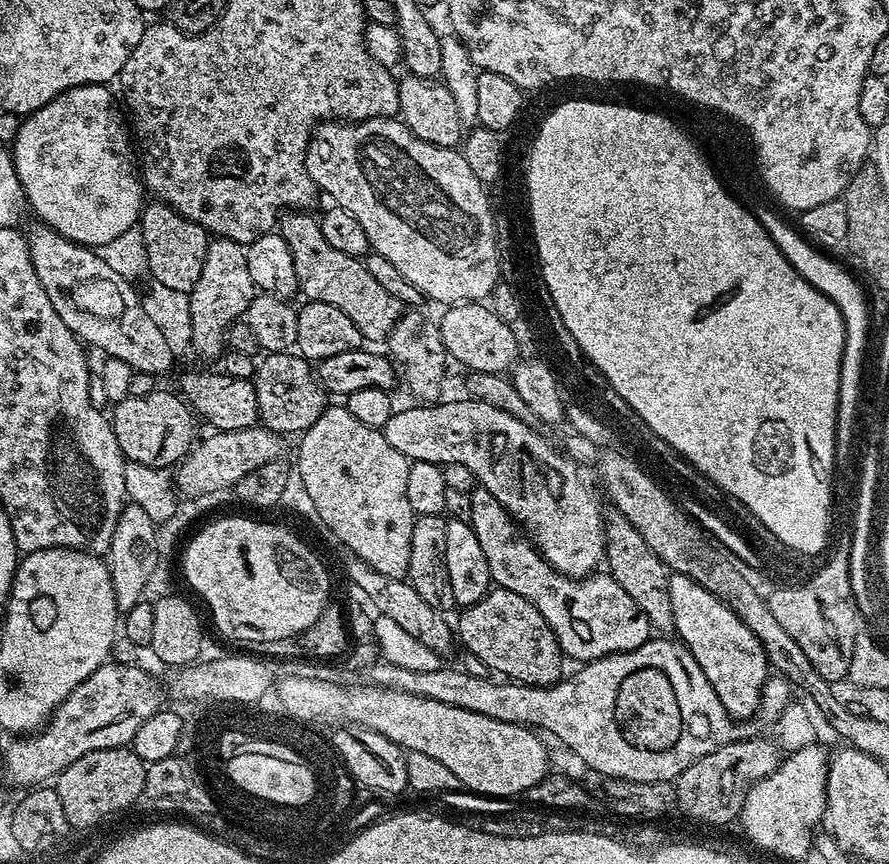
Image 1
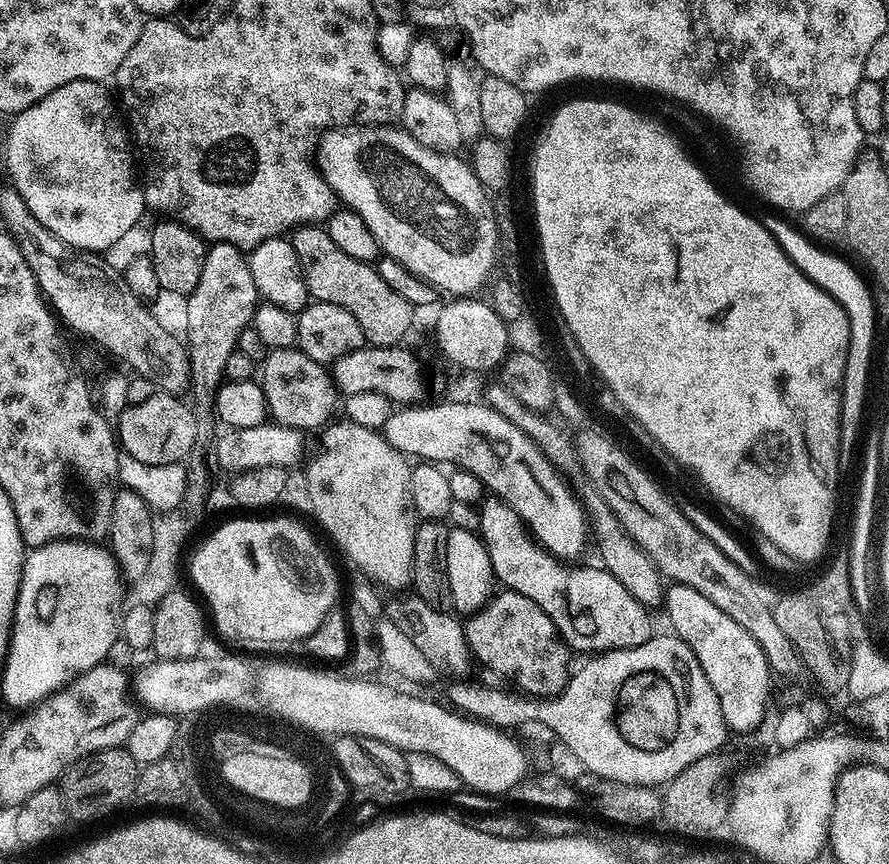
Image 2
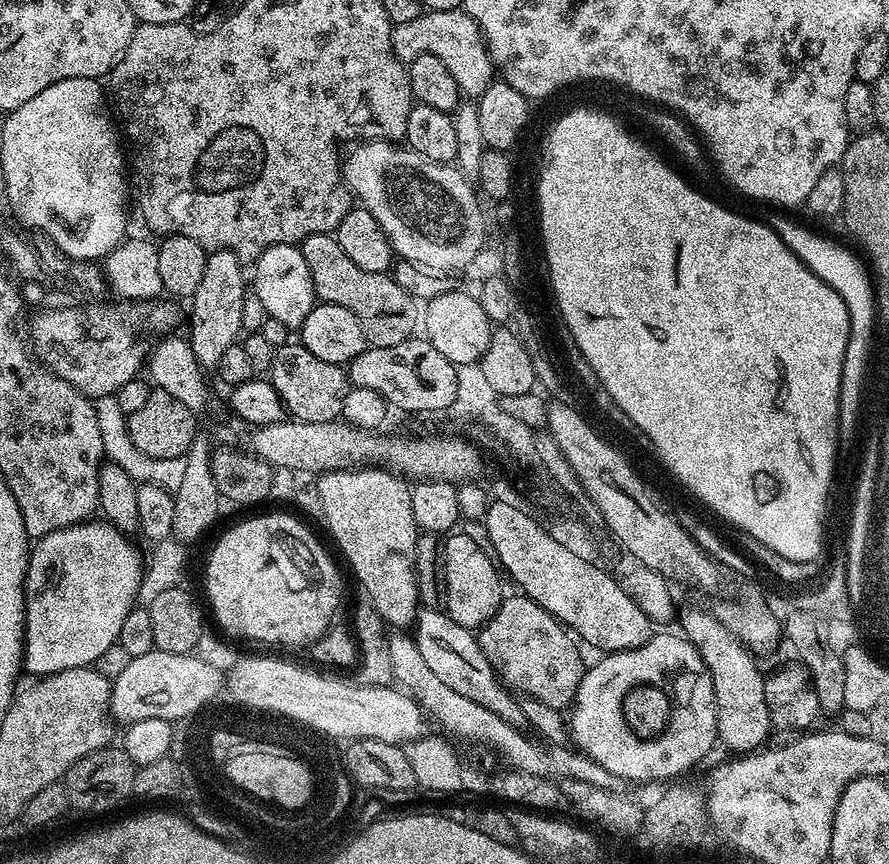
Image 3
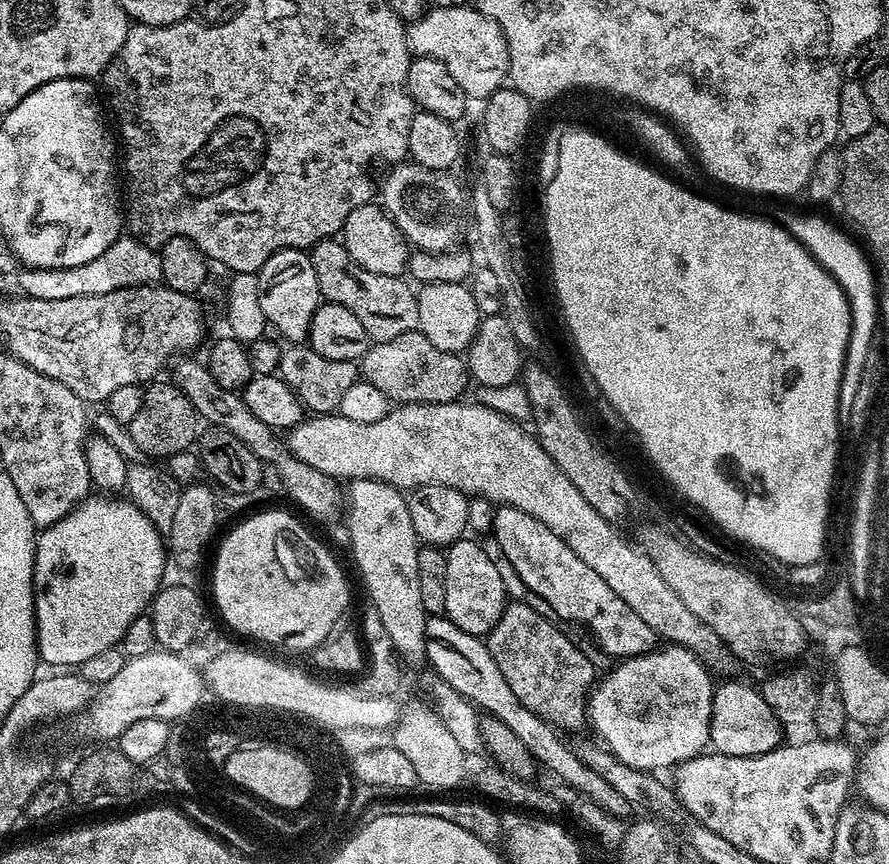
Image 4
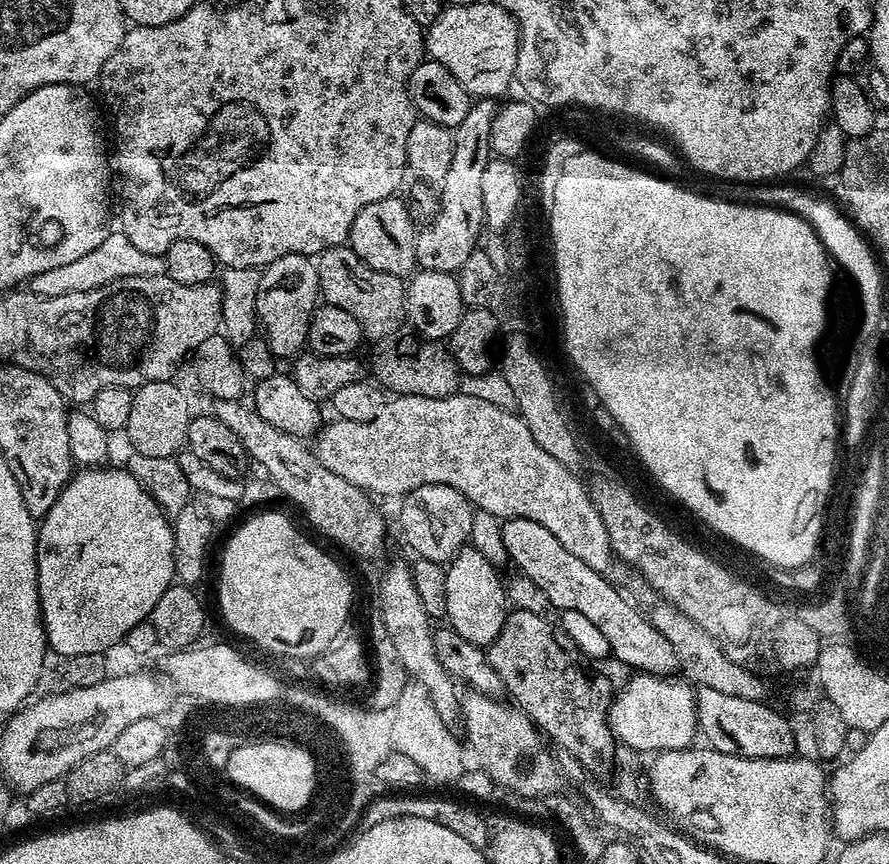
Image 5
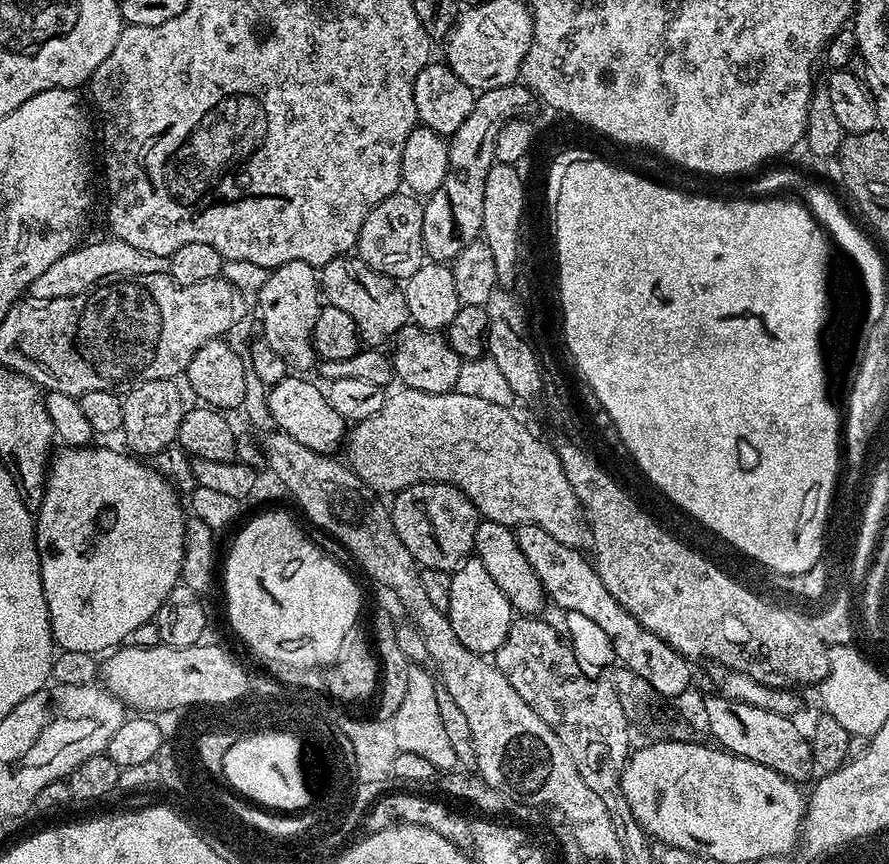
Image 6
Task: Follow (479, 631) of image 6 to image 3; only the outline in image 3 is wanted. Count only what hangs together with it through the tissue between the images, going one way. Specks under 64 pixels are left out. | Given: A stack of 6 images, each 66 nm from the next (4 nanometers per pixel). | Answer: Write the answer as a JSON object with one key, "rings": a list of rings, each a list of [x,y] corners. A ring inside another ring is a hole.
{"rings":[[[461,530],[451,533],[443,541],[444,573],[446,574],[446,611],[458,626],[479,630],[498,610],[506,589],[500,585],[501,569],[486,558],[486,553]],[[449,539],[449,540],[448,540]]]}

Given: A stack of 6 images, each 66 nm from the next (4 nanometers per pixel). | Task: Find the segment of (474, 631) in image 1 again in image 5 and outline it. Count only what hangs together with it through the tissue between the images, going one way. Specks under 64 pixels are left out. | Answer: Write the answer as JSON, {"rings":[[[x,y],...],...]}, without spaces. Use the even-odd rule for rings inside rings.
{"rings":[[[517,608],[509,611],[498,638],[487,645],[488,661],[490,666],[494,666],[498,678],[502,678],[504,692],[513,696],[509,697],[516,707],[532,719],[533,724],[560,752],[569,752],[588,771],[589,777],[611,777],[614,772],[612,759],[618,749],[618,741],[608,724],[613,685],[600,682],[604,684],[596,688],[595,682],[560,645],[561,637],[555,635],[557,633],[551,626],[529,610]]]}

